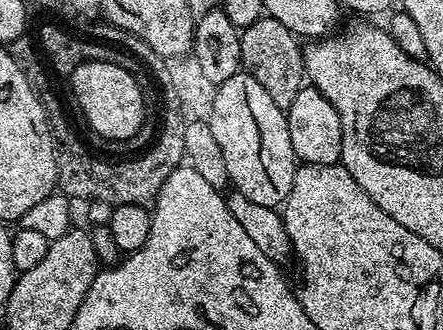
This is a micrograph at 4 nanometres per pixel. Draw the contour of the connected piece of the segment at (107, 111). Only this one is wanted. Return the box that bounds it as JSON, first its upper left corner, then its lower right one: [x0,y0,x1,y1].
[72,61,146,139]

